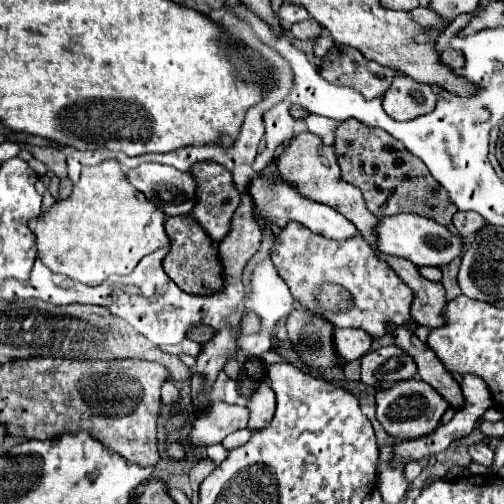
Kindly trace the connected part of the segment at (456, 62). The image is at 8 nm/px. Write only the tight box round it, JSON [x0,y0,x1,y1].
[440,49,464,71]

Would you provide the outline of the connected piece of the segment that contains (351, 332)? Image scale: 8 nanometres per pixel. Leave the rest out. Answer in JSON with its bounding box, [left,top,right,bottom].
[334,329,372,361]

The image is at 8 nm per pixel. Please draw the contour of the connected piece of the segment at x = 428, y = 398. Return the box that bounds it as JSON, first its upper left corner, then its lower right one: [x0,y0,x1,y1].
[376,377,448,441]

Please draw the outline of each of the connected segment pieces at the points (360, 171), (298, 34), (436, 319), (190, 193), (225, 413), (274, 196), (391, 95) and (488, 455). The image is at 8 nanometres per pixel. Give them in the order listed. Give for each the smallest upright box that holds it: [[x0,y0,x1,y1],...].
[[334,119,458,227],[290,19,322,39],[376,253,446,329],[126,163,196,217],[190,401,248,447],[248,177,356,239],[382,75,438,121],[470,443,494,467]]

